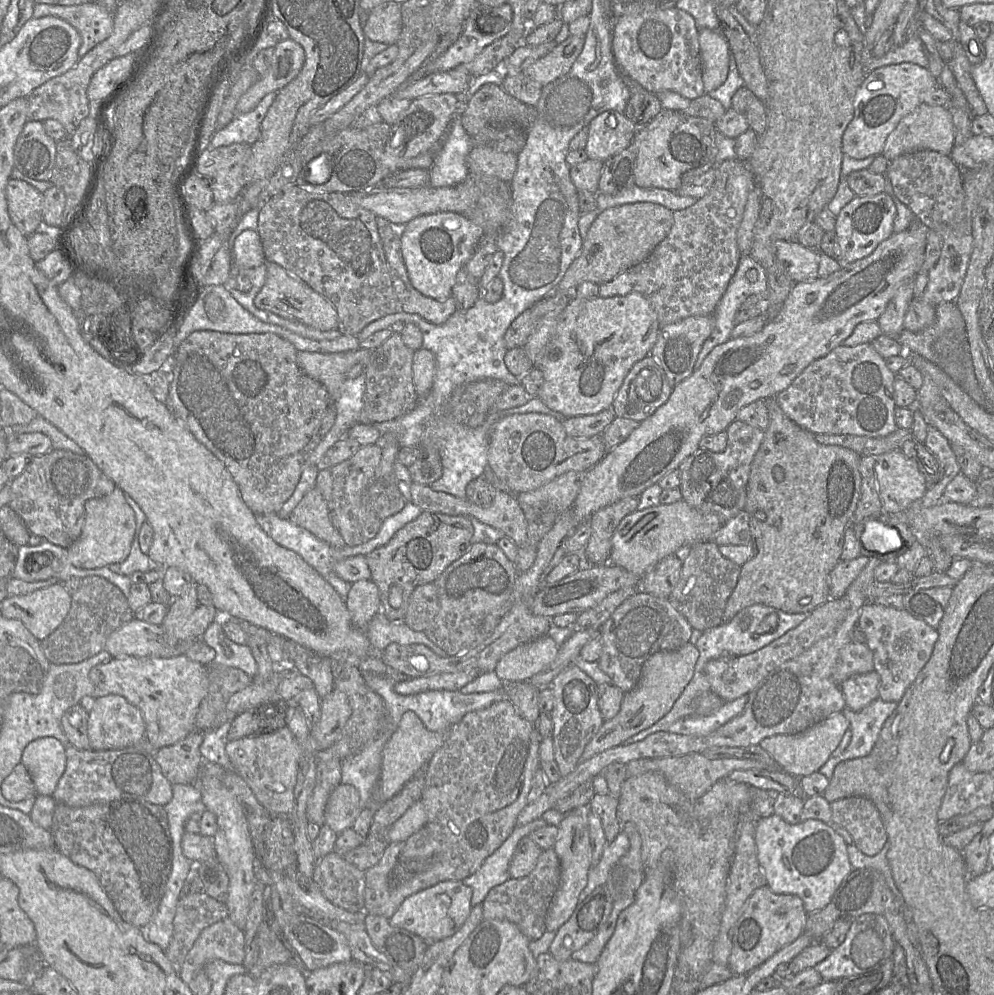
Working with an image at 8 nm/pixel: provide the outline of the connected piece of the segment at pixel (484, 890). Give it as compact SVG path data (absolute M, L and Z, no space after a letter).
M540 817L525 825L516 825L503 844L471 876L462 880L472 889L471 906L481 904L488 892L510 879L509 865L519 840L547 823Z

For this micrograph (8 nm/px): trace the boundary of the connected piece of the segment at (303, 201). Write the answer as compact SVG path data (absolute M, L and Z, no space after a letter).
M296 182L260 207L257 231L266 262L279 264L329 300L337 311L337 330L342 335L357 336L371 322L402 311L388 270L378 219L372 212L355 204L350 194L316 194Z

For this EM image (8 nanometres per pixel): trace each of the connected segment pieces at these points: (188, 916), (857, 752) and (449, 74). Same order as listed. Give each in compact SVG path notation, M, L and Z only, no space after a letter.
M203 891L182 894L173 919L172 938L164 951L177 974L200 933L226 917L228 909L225 903L217 901Z
M880 698L860 711L846 707L842 713L849 721L851 741L839 756L830 757L818 772L830 779L840 762L869 755L878 740L884 722L896 707L896 702L885 702Z
M461 64L449 71L431 73L416 82L406 82L392 96L411 101L442 93L463 95L473 77L467 72L465 65Z

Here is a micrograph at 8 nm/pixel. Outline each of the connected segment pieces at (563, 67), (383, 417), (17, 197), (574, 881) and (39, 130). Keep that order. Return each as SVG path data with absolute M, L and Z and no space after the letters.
M568 36L545 56L525 67L522 72L545 86L566 74L583 49L585 36Z
M393 333L384 343L371 351L366 365L364 407L359 423L380 423L400 418L418 403L413 382L413 357L415 351L405 345L401 334Z
M10 178L6 199L11 221L25 236L42 228L43 193L24 181Z
M588 809L572 810L565 814L558 826L559 834L553 849L560 860L561 876L558 889L546 914L546 931L557 932L571 917L579 902L579 895L587 885L588 871L591 867L591 845L587 812Z
M27 120L14 147L14 167L31 179L48 181L55 164L56 143L57 142L46 133L41 121Z

